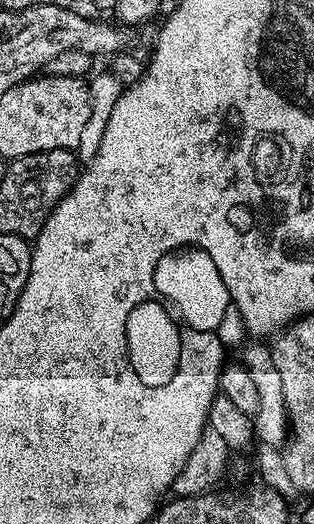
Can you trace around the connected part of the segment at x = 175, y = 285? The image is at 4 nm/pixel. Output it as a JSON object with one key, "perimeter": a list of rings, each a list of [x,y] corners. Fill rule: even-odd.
{"perimeter":[[[182,248],[182,260],[170,260],[166,268],[154,264],[154,291],[182,312],[182,320],[190,328],[201,332],[217,331],[231,307],[224,280],[205,248]]]}

